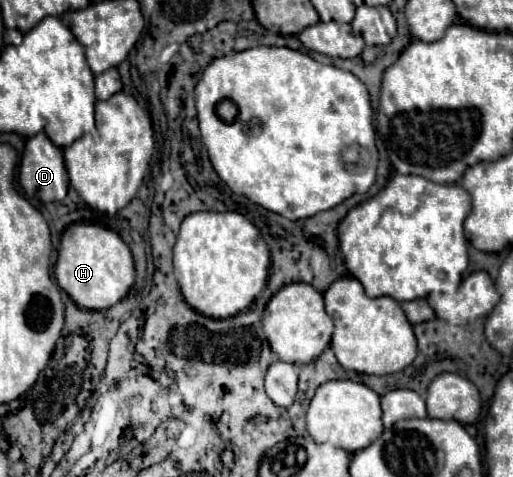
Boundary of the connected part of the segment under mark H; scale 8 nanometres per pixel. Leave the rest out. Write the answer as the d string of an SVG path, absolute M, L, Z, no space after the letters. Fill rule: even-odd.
M71 224L61 238L55 264L57 284L83 310L107 310L121 302L135 282L133 256L121 236L97 224Z

